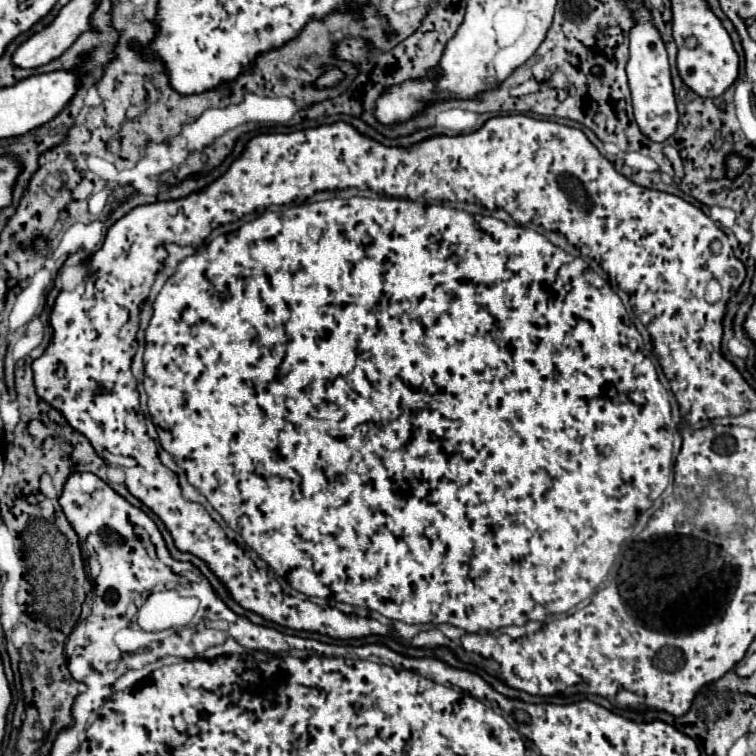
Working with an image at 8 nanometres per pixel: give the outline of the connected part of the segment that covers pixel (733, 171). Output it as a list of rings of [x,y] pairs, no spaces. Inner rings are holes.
[[[732,154],[726,158],[726,166],[728,166],[728,176],[730,178],[736,178],[742,170],[744,170],[744,164],[746,160],[742,160],[738,154]]]

